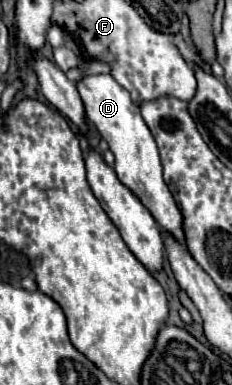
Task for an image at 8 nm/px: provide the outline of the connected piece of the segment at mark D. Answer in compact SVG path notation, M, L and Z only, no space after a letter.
M110 74L86 76L84 80L76 82L76 88L84 102L88 120L98 128L98 132L108 142L108 146L116 158L114 170L116 170L120 182L150 210L150 214L154 216L154 220L166 234L170 234L172 238L178 238L178 242L186 244L182 212L178 210L174 194L170 192L168 184L164 182L158 146L140 114L140 108L136 108L132 104L130 94L126 94L126 90Z

